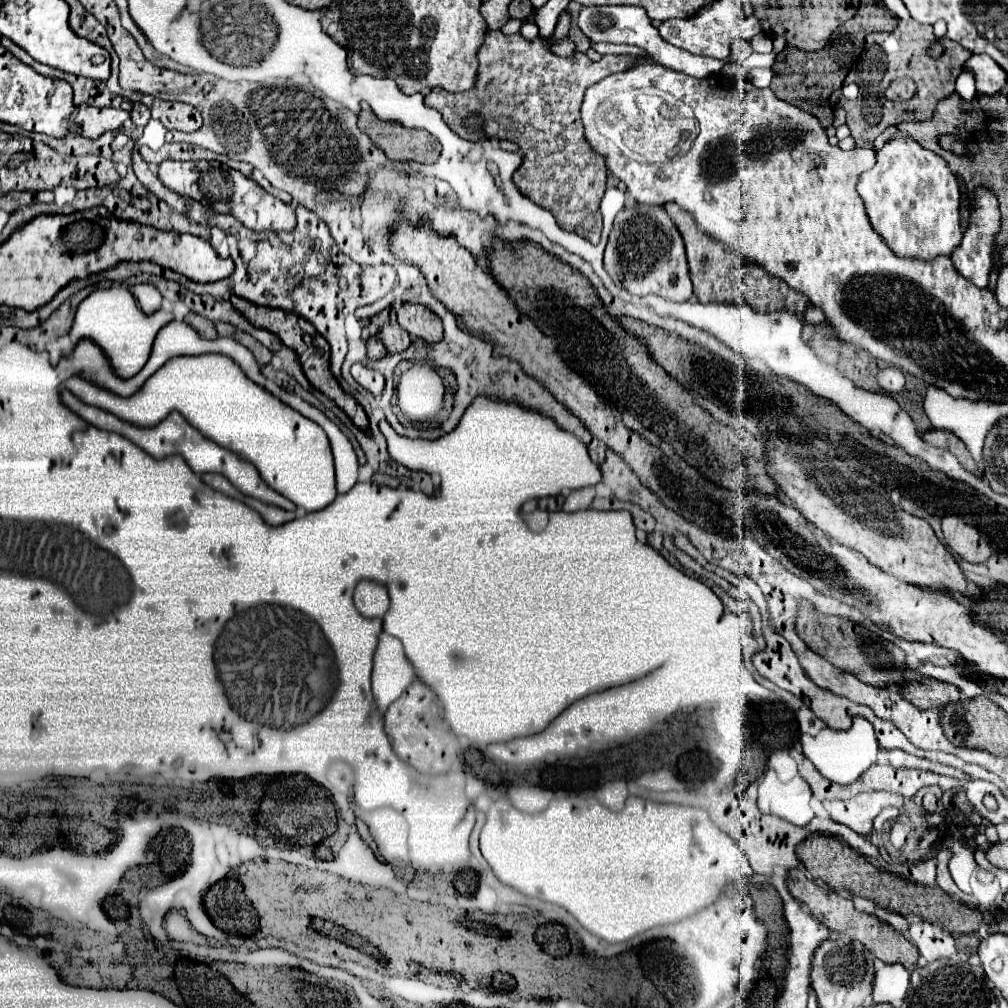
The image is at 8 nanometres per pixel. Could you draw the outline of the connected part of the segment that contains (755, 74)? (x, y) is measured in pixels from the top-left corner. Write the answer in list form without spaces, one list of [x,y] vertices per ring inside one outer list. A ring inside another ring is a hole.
[[[758,67],[758,69],[752,69],[748,73],[748,81],[756,87],[770,87],[770,81],[776,77],[778,73],[772,69],[772,67]]]

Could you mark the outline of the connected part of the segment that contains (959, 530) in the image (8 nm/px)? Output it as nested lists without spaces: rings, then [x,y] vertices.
[[[946,515],[942,519],[942,531],[948,547],[968,563],[984,563],[992,555],[988,539],[956,515]]]

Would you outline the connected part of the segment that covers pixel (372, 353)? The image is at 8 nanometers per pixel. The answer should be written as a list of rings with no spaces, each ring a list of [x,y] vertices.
[[[370,337],[366,341],[366,345],[368,345],[368,357],[370,359],[382,359],[382,357],[386,357],[386,347],[382,345],[382,341],[378,337]]]

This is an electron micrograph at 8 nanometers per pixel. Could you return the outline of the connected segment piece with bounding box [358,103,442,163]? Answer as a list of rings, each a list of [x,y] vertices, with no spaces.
[[[362,103],[358,115],[358,127],[370,135],[372,143],[380,147],[392,161],[416,161],[416,163],[436,163],[440,157],[440,143],[426,131],[408,131],[396,123],[386,123],[376,119],[368,103]]]

